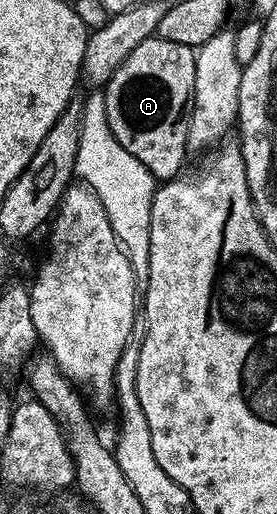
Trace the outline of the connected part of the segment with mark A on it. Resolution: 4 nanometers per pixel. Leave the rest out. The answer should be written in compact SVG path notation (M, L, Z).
M151 35L127 54L103 89L111 134L115 134L127 154L147 166L157 182L177 179L186 167L187 122L193 105L196 57L196 51L186 44Z

